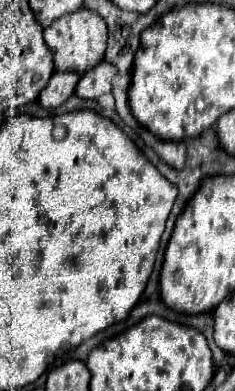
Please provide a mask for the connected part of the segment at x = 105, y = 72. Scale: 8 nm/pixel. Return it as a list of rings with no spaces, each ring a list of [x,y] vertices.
[[[100,62],[88,72],[80,76],[80,82],[76,86],[76,96],[80,98],[100,98],[102,94],[112,90],[112,80],[116,76],[116,68],[108,62]]]

